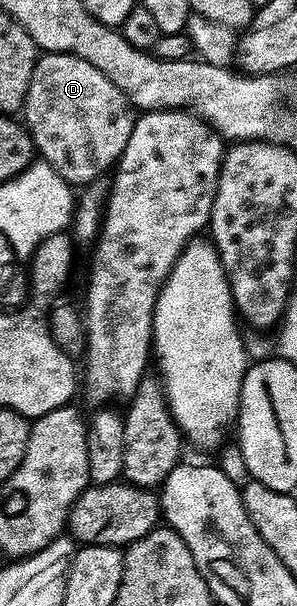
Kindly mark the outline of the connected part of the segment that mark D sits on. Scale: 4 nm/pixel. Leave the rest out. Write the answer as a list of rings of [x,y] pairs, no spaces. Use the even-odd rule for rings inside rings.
[[[42,52],[35,63],[35,71],[31,75],[31,87],[27,87],[27,99],[23,106],[23,124],[28,129],[36,152],[59,175],[68,181],[70,186],[84,187],[90,181],[96,181],[108,174],[121,160],[121,152],[127,147],[127,139],[131,139],[131,131],[135,120],[135,106],[87,59],[79,59],[70,53]]]

